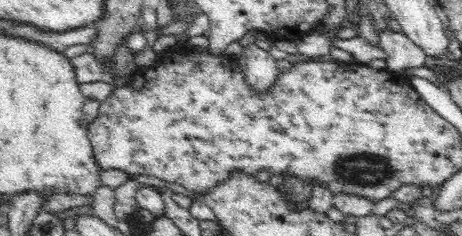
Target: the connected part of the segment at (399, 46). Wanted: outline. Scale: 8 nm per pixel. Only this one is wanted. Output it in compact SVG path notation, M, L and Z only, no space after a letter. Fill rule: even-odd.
M389 27L379 31L378 45L387 52L387 72L399 73L402 69L425 67L427 54L403 32L395 32Z

